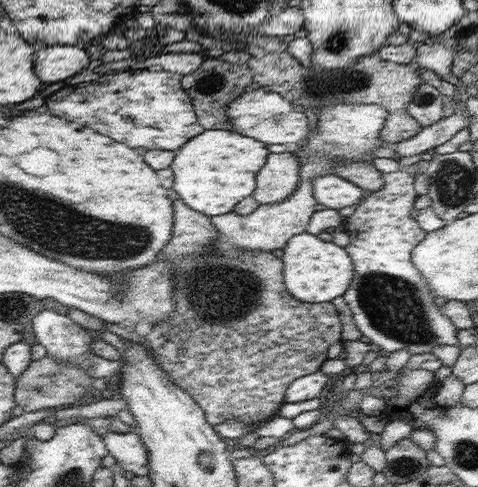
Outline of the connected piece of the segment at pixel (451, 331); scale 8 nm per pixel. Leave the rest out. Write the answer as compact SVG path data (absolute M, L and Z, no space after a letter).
M407 171L383 174L383 185L380 190L368 193L366 198L358 204L354 213L346 218L342 229L348 234L350 243L345 246L354 262L354 276L350 286L343 294L344 301L352 311L358 330L364 339L378 344L388 353L400 349L408 349L412 354L430 353L431 348L441 344L459 346L457 328L454 323L436 306L435 294L431 292L420 271L411 261L411 252L426 236L426 231L410 216L414 208L417 194L415 191L415 177Z

